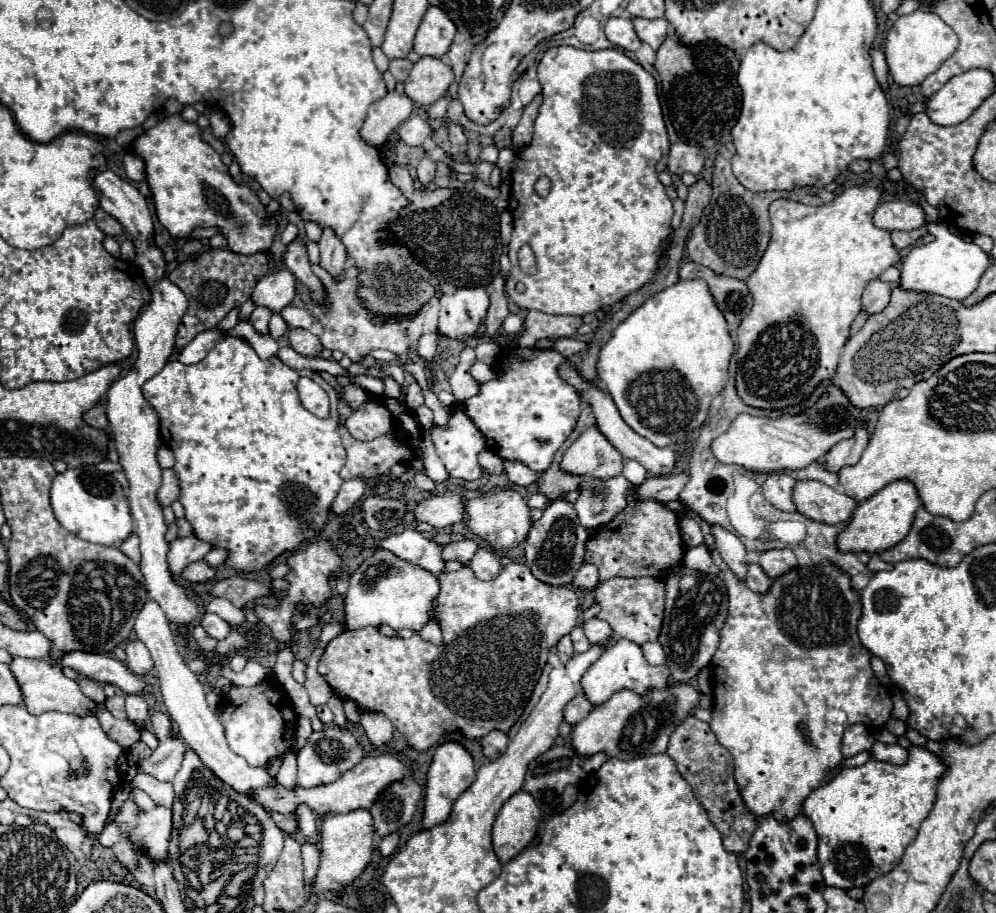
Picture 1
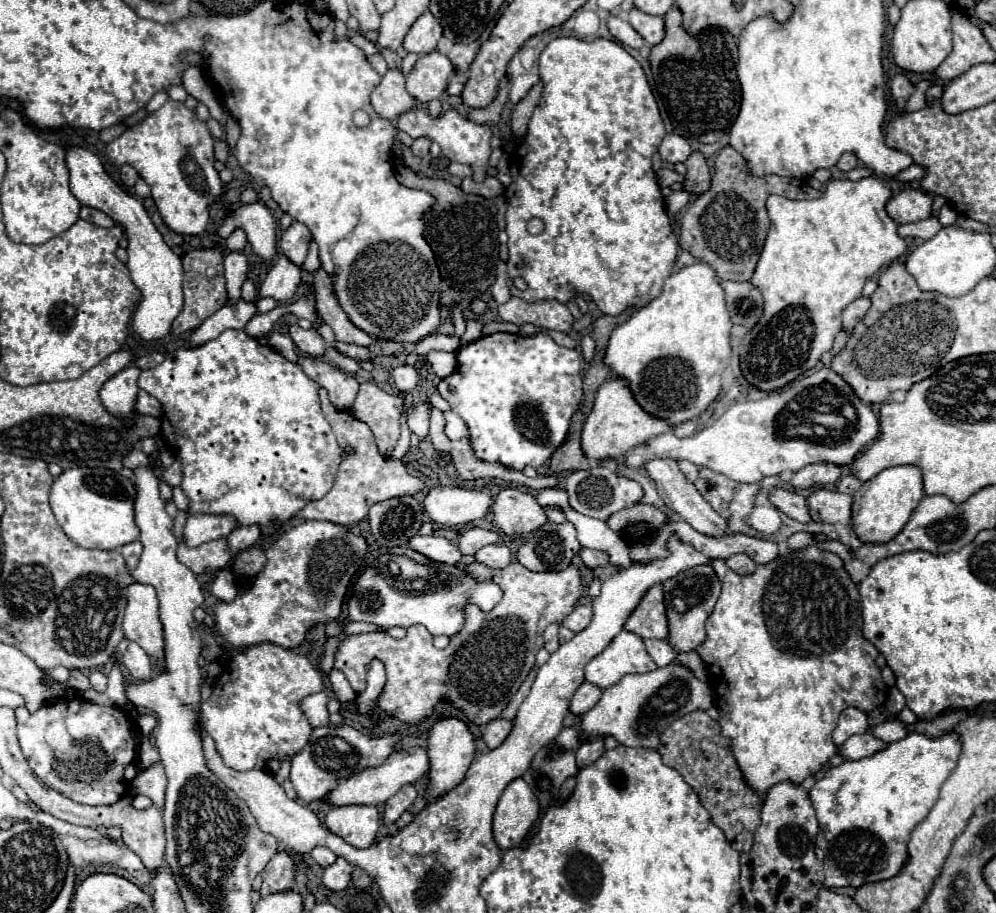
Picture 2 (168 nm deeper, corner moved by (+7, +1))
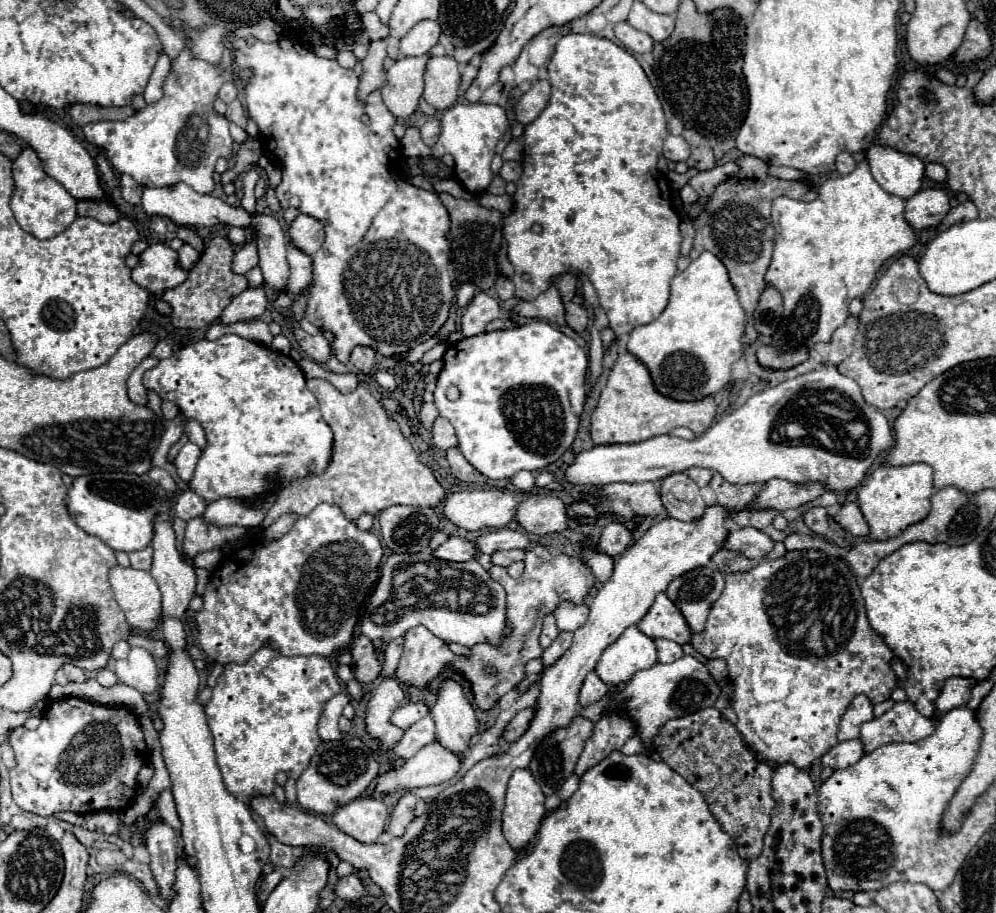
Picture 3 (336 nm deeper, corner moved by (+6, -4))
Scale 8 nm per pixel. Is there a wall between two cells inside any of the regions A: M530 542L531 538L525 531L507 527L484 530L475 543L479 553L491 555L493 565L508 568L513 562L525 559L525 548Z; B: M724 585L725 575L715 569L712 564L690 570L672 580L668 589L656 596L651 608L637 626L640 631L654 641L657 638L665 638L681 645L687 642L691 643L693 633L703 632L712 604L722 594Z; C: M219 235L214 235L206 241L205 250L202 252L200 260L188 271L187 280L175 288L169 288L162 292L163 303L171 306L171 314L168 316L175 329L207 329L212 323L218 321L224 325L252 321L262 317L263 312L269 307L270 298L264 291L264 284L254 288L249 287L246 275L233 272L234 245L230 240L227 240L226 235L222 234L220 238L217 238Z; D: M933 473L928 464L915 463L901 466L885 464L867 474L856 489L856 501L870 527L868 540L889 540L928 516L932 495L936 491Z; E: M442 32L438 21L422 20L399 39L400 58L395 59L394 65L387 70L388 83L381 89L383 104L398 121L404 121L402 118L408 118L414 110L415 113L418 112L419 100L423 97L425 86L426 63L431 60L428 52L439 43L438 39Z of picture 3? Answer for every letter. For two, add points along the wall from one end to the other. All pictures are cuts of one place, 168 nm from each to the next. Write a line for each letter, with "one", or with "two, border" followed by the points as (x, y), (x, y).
A: two, border (524, 549), (510, 548), (495, 551), (491, 555)
B: two, border (665, 592), (685, 617), (692, 633)
C: two, border (248, 288), (241, 291), (227, 305), (221, 313), (219, 320)
D: one
E: two, border (427, 53), (417, 56), (400, 56)

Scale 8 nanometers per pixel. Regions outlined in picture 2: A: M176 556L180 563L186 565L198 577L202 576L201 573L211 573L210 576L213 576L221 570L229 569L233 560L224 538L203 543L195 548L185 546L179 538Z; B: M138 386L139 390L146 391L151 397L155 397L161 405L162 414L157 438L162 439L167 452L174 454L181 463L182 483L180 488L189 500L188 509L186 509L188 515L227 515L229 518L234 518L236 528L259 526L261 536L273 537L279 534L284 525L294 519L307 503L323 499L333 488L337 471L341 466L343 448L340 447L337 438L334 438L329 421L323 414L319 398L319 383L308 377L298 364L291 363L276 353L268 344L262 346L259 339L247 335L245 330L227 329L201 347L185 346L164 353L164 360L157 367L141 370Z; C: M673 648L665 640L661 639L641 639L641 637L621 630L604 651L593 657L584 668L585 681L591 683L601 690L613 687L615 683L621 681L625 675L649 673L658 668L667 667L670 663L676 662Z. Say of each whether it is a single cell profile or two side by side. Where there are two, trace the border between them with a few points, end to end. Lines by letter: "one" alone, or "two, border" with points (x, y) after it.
A: one
B: one
C: two, border (644, 639), (642, 641), (644, 648), (648, 656), (658, 667)

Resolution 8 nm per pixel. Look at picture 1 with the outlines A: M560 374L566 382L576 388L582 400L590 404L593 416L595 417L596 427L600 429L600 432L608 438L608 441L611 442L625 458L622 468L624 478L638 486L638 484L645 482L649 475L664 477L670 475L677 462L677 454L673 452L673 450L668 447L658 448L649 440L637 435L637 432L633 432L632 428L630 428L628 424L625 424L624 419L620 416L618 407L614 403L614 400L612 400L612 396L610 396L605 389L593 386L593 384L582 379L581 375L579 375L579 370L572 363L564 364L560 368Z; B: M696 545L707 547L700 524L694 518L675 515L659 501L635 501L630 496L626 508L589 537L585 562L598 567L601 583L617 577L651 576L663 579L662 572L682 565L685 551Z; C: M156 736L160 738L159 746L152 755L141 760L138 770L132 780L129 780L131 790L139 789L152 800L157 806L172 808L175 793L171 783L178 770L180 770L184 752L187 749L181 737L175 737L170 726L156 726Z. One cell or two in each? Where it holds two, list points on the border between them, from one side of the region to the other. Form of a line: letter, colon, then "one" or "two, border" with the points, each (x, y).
A: two, border (625, 459), (630, 457), (635, 459), (649, 474)
B: two, border (679, 516), (679, 532), (685, 550)
C: two, border (138, 769), (154, 777), (170, 783)

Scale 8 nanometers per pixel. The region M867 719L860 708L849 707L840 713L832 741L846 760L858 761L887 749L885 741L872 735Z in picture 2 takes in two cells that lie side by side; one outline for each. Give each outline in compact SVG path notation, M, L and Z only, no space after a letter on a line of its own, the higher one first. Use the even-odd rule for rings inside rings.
M860 708L844 709L839 715L835 730L833 730L832 741L837 747L841 747L849 737L871 731L867 719L867 714L860 711Z
M871 731L853 735L838 747L839 755L849 761L858 761L865 757L871 757L883 749L887 749L888 744L872 735Z

